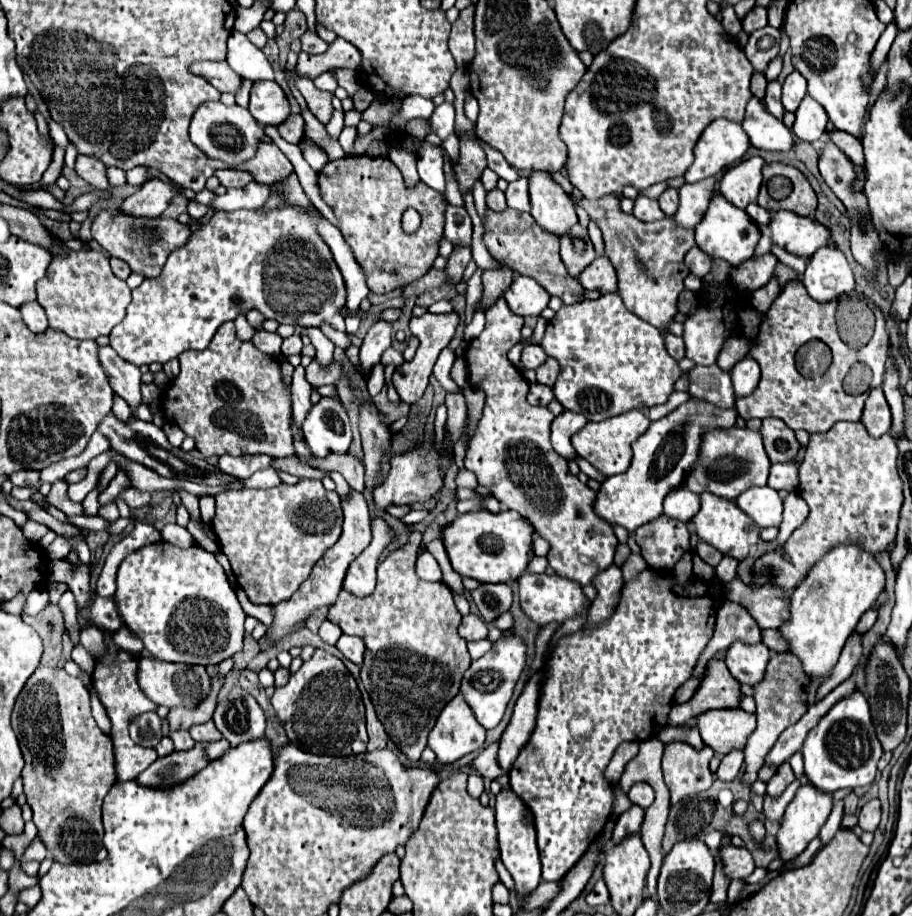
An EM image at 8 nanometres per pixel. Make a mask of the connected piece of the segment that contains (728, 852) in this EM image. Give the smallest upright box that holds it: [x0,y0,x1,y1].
[722,845,754,879]

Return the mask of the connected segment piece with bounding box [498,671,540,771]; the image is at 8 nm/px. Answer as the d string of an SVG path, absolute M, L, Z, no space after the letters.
M540 671L524 687L520 699L516 701L510 725L506 727L506 731L502 735L500 749L498 749L498 761L500 761L500 767L506 771L512 767L520 749L524 747L524 743L530 739L530 735L534 731L536 707L538 707L536 695L540 697Z

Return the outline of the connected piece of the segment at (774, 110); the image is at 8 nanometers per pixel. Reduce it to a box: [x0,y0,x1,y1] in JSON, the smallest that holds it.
[764,81,784,119]

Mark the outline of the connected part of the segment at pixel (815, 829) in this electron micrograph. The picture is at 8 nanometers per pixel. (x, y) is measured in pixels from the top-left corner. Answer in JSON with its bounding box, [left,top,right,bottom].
[776,783,832,863]

